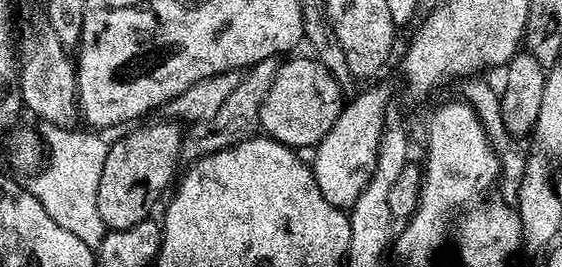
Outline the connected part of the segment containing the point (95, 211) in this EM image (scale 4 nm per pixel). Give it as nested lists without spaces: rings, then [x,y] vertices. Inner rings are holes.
[[[49,124],[41,127],[41,136],[48,147],[48,161],[28,182],[28,189],[40,204],[44,204],[44,212],[48,212],[60,228],[68,228],[72,236],[96,248],[107,232],[104,220],[100,220],[100,208],[96,208],[96,192],[100,192],[100,172],[104,172],[110,142],[98,135],[101,133],[78,129]]]

